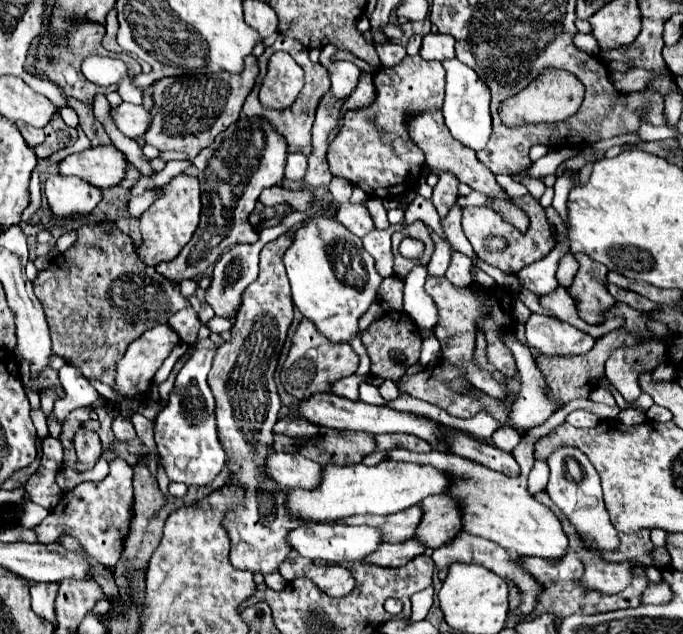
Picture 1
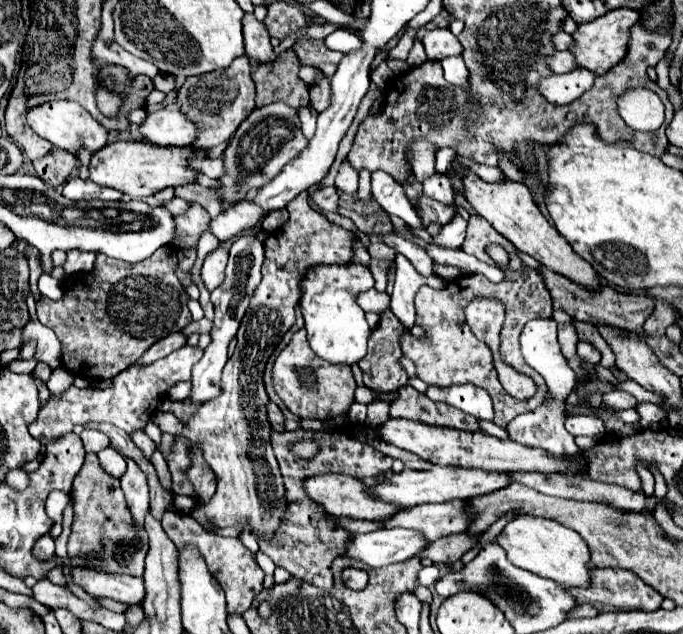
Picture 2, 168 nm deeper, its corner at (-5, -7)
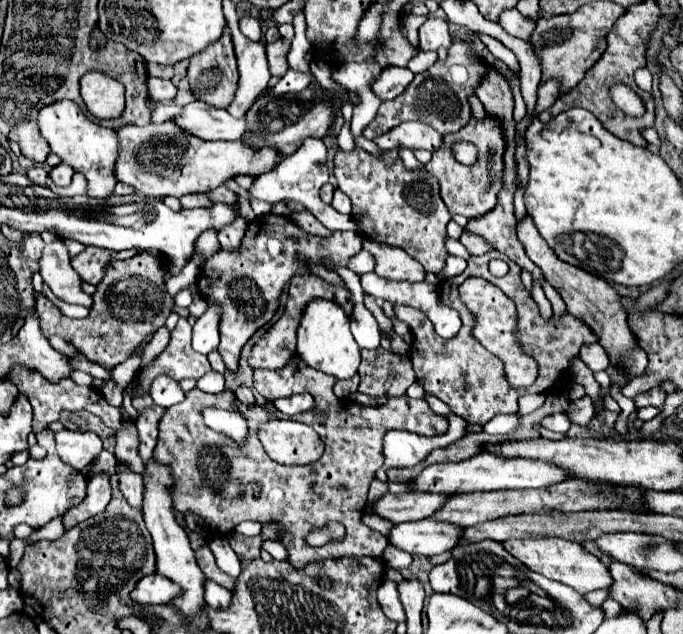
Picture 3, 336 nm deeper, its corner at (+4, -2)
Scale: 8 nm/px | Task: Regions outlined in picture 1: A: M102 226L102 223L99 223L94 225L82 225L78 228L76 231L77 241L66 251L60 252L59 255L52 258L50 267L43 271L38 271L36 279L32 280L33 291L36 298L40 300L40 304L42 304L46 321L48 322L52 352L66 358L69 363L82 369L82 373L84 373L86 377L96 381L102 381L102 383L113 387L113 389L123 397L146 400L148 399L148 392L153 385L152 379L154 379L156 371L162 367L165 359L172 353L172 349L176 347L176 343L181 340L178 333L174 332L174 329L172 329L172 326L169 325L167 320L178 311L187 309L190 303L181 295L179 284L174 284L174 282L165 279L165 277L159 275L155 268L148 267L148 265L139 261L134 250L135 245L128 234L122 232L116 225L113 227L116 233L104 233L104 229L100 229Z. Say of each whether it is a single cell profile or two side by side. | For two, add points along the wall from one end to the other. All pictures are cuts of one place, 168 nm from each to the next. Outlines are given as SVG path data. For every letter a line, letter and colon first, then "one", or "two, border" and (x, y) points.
A: two, border (166, 322), (146, 329), (127, 347), (123, 355), (116, 362), (113, 386)

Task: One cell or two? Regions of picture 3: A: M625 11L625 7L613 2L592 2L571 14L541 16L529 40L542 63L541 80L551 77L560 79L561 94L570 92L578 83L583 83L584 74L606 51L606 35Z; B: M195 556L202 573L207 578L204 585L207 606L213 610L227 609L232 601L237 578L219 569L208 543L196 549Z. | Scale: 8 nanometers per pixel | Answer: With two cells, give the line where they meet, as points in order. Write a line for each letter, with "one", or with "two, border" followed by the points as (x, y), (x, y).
A: one
B: two, border (207, 578), (219, 584), (231, 592)

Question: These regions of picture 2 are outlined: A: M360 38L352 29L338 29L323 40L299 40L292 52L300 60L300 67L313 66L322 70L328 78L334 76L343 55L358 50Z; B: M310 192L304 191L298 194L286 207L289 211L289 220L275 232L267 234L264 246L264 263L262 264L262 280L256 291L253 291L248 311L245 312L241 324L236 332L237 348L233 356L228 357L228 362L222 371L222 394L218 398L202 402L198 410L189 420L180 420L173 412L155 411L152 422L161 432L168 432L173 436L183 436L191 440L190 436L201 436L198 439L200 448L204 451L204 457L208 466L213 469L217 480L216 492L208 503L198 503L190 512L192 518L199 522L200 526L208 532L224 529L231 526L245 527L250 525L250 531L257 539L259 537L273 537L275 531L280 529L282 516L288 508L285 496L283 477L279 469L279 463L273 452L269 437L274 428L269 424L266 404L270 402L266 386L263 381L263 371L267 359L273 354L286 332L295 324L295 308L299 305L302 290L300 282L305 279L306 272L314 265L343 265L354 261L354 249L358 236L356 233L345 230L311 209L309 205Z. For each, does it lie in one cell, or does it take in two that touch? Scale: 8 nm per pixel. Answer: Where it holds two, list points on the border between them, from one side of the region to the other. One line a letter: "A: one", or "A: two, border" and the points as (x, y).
A: two, border (323, 40), (322, 42), (329, 49), (340, 51), (343, 54)
B: one

